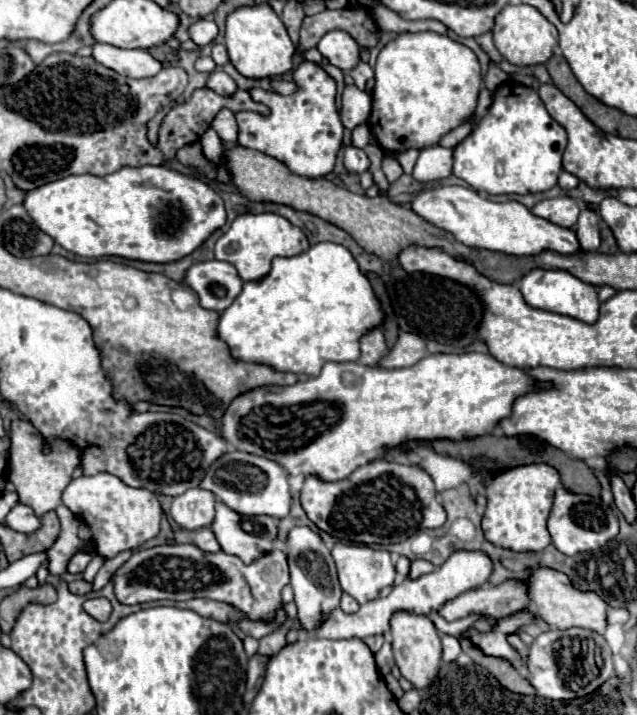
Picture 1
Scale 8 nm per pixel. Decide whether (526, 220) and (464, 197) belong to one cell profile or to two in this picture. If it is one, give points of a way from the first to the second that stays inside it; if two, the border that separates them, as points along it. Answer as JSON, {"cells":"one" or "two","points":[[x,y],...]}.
{"cells":"one","points":[[495,209]]}

